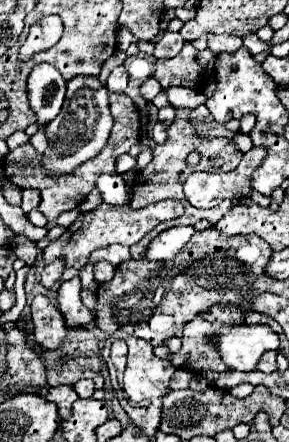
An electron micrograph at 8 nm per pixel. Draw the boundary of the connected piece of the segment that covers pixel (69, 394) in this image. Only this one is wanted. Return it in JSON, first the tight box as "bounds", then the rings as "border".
{"bounds":[46,385,78,419],"border":[[[60,385],[60,387],[50,387],[46,391],[46,401],[54,403],[58,407],[58,415],[62,419],[68,419],[70,413],[72,413],[72,403],[78,399],[76,391],[72,387],[66,387],[66,385]]]}

